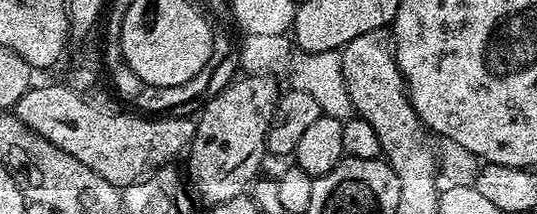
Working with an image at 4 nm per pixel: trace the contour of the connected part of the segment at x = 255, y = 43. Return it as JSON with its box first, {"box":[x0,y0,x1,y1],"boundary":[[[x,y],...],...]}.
{"box":[240,33,353,121],"boundary":[[[254,33],[253,35],[244,35],[242,41],[244,44],[240,47],[240,63],[243,69],[250,75],[263,75],[265,73],[273,77],[285,75],[289,79],[291,86],[302,93],[310,93],[318,105],[324,103],[320,108],[321,112],[328,107],[325,115],[334,117],[341,121],[348,117],[344,111],[353,114],[350,93],[346,93],[346,81],[342,77],[342,57],[340,51],[319,51],[309,55],[307,51],[291,49],[284,51],[284,35],[271,35],[270,33]]]}

